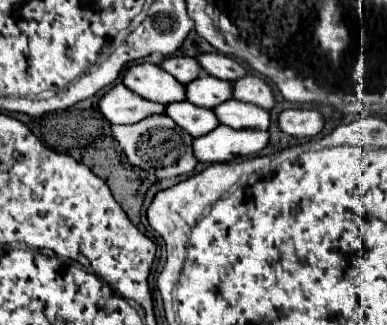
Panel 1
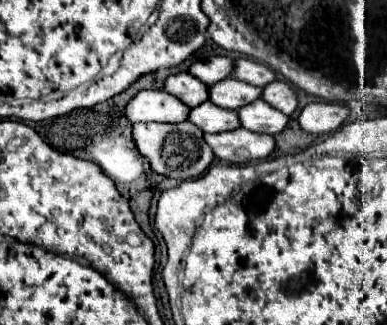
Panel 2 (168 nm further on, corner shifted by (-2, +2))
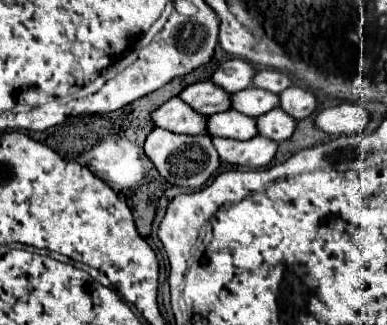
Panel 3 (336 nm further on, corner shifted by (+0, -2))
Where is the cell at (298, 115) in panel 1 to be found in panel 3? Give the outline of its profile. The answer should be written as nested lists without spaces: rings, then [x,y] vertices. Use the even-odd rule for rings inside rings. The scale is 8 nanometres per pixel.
[[[343,102],[333,108],[325,108],[317,114],[315,126],[327,134],[341,136],[341,134],[357,134],[363,132],[367,126],[367,112],[363,106],[355,102]]]

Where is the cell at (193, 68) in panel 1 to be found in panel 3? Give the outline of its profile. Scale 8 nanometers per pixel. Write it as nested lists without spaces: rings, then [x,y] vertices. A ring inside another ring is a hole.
[[[231,58],[227,62],[223,62],[211,76],[211,80],[221,86],[225,92],[233,94],[237,90],[245,90],[251,86],[251,78],[253,78],[255,68],[241,60],[241,58]]]

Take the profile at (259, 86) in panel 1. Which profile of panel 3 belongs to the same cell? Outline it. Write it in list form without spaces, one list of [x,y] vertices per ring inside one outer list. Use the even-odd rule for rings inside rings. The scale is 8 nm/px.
[[[289,86],[279,94],[279,108],[293,118],[307,118],[317,106],[315,96],[299,86]]]

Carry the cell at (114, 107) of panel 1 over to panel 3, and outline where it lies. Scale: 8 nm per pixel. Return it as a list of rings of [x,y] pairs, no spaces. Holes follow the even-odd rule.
[[[173,98],[155,108],[149,118],[155,126],[161,126],[169,132],[177,134],[207,134],[205,132],[205,116],[199,116],[199,112],[193,112],[183,100]]]

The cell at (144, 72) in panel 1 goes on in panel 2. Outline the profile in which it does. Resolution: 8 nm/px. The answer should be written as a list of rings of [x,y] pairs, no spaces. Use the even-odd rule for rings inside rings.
[[[189,72],[173,74],[165,80],[165,92],[177,96],[189,108],[195,108],[209,100],[209,86],[191,76]]]

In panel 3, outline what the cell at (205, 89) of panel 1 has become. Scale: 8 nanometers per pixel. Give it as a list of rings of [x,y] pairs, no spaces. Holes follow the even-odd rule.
[[[245,88],[231,94],[231,108],[245,116],[261,116],[263,112],[273,110],[279,104],[279,96],[261,88]]]

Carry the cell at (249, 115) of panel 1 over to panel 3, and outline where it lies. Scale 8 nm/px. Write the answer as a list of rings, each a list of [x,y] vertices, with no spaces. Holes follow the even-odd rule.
[[[273,108],[273,110],[257,116],[255,120],[257,120],[259,134],[265,138],[271,138],[275,142],[287,140],[293,134],[295,124],[297,124],[297,120],[291,118],[289,114],[285,114],[281,108]]]

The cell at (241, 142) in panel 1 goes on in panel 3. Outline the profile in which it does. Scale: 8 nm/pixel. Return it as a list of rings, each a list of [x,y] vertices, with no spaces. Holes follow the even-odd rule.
[[[253,136],[251,140],[245,142],[229,138],[213,138],[213,146],[223,162],[247,168],[267,166],[277,152],[277,142],[265,136]]]

